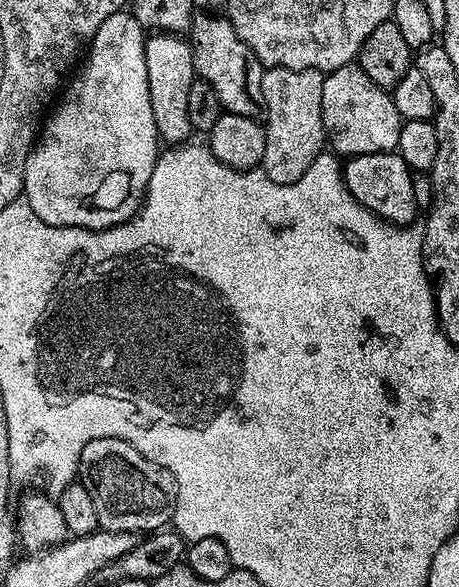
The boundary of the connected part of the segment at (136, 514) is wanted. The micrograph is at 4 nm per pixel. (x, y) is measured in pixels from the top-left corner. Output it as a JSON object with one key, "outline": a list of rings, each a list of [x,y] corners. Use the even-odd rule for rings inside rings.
{"outline":[[[106,437],[85,443],[77,477],[97,506],[101,529],[146,535],[172,524],[175,515],[175,480],[171,478],[170,471],[145,459],[141,451],[121,439]]]}

